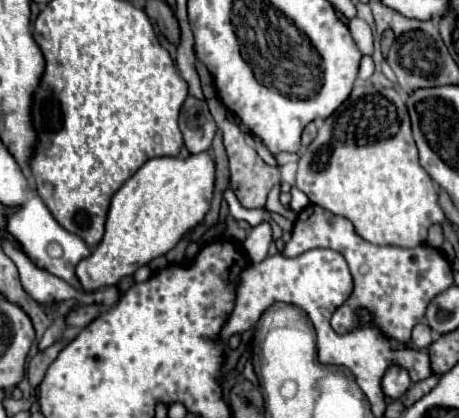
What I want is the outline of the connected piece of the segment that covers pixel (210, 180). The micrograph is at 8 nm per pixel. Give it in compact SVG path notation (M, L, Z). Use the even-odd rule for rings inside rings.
M208 152L202 154L190 154L188 158L152 158L148 160L130 180L124 182L124 186L114 194L108 220L106 220L106 234L102 242L94 248L94 252L84 258L76 266L76 278L80 282L80 288L84 292L94 292L100 286L114 286L122 278L132 276L140 266L152 262L158 256L164 256L168 250L176 246L176 242L198 222L204 220L206 212L210 210L214 190L214 160L208 156Z

